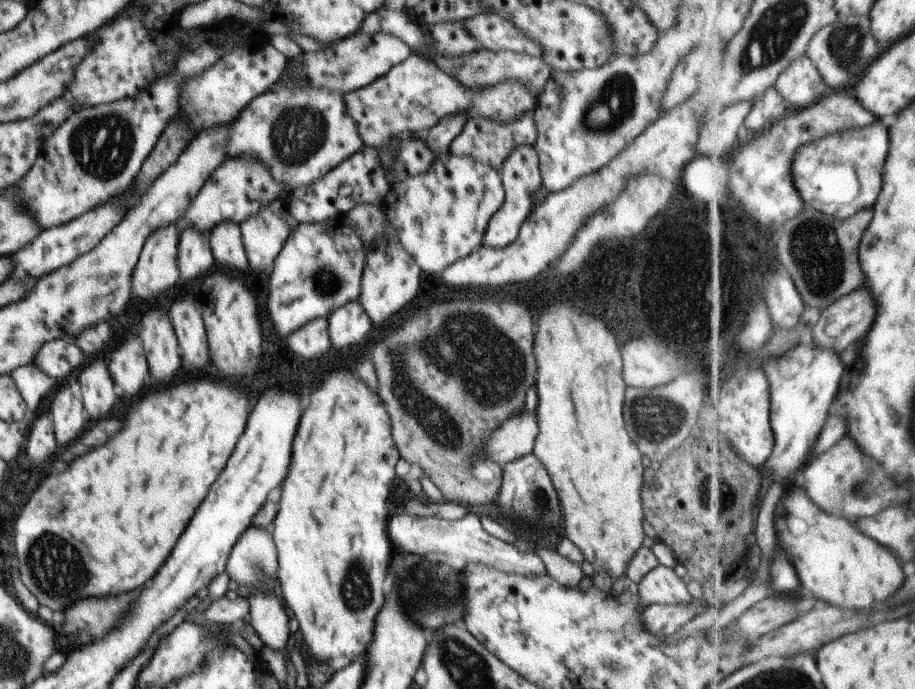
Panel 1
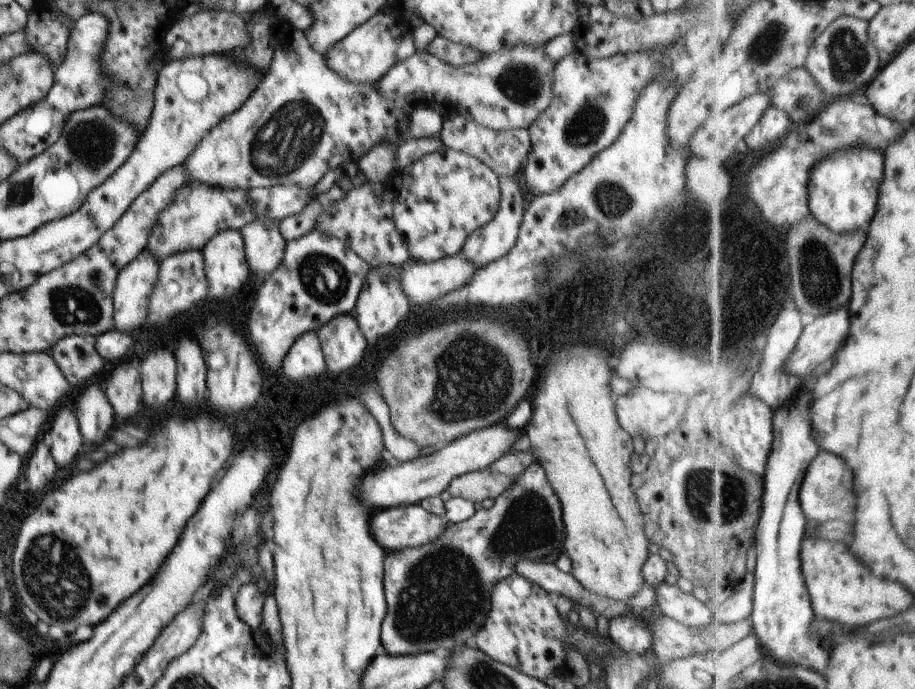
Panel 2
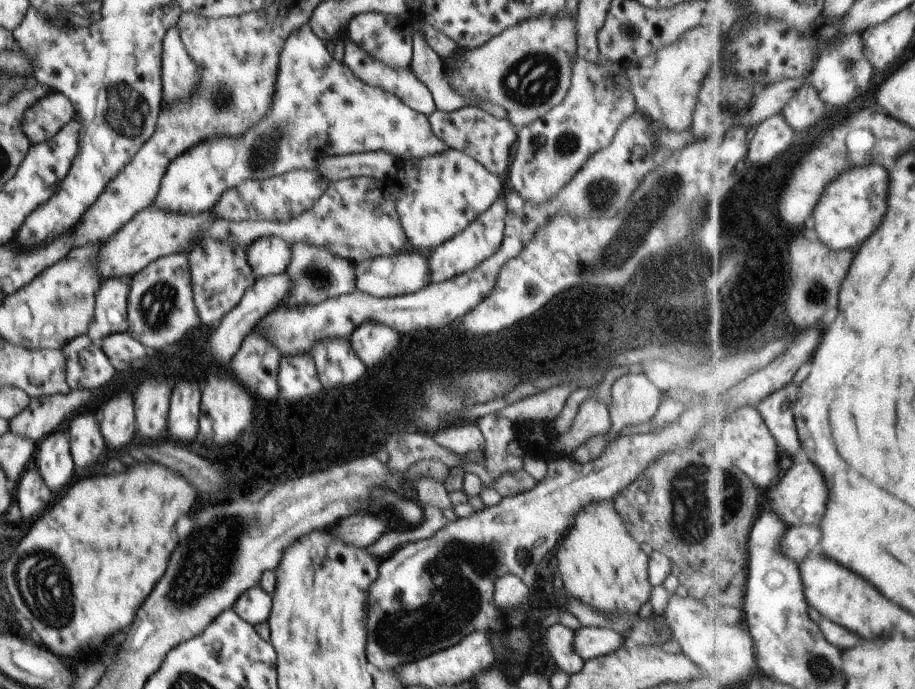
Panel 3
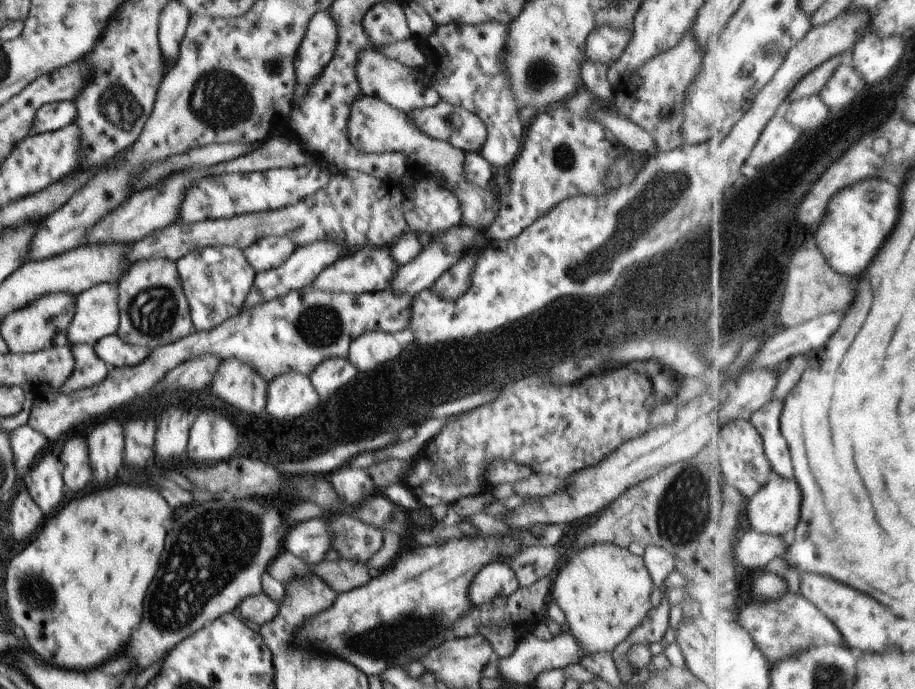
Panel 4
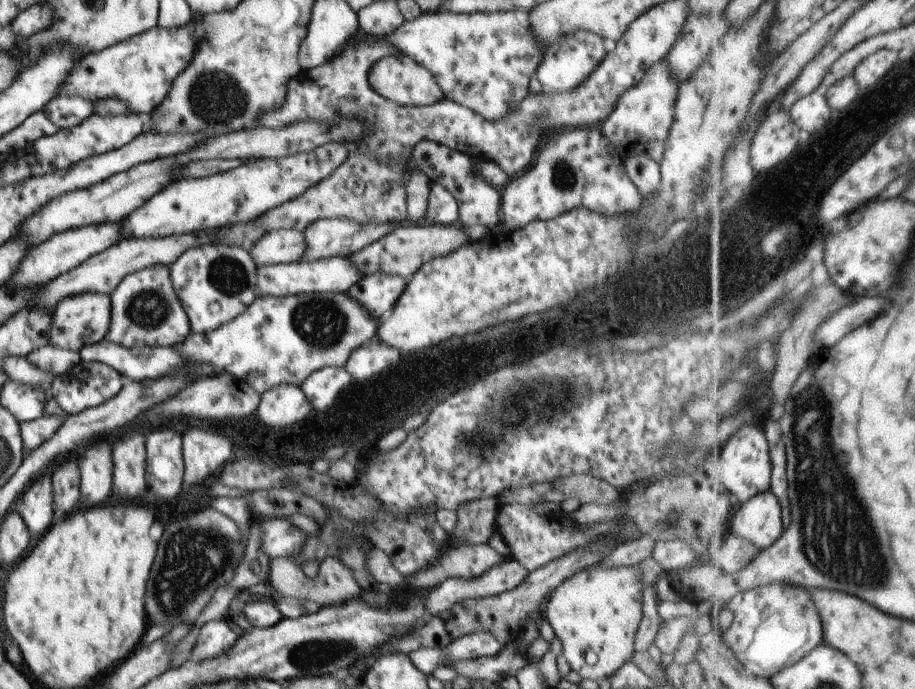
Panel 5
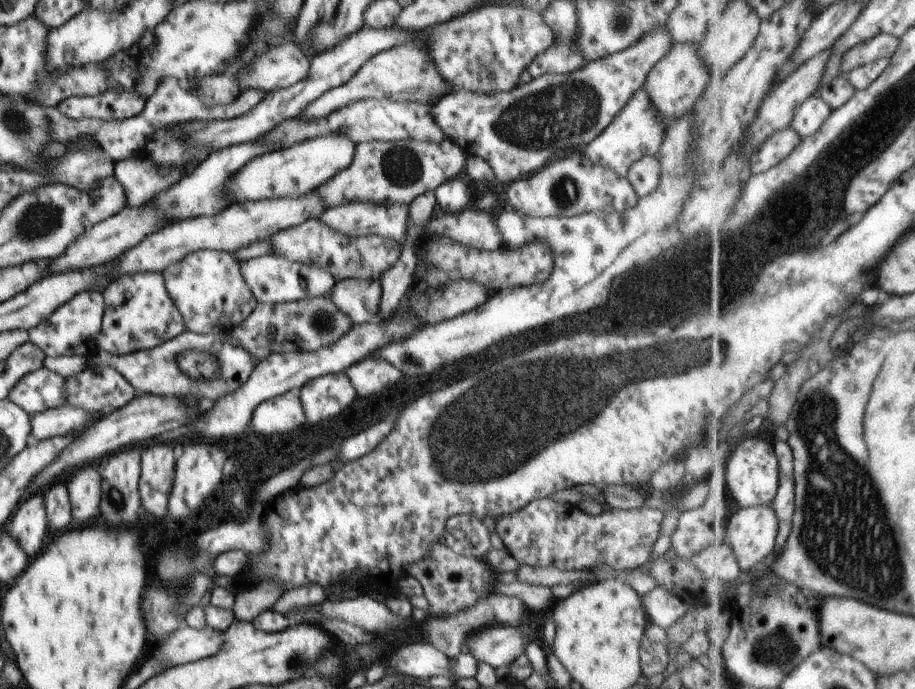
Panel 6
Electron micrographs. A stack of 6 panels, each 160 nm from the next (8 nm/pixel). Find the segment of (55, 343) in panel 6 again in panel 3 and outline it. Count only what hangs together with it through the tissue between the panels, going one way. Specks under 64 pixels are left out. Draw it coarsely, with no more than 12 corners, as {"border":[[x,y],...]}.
{"border":[[131,276],[103,279],[87,335],[93,343],[128,327]]}

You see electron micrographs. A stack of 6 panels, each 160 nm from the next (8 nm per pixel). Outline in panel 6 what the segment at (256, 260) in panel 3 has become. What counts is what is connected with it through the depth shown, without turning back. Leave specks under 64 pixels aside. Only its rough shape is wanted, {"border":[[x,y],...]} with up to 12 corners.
{"border":[[315,219],[272,234],[270,252],[335,282],[378,279],[402,246]]}

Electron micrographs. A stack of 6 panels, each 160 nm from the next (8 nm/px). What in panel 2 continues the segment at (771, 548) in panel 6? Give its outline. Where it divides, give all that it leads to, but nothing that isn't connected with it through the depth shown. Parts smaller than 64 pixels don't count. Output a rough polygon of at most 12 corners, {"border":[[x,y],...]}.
{"border":[[821,452],[800,493],[807,520],[853,514],[853,470]]}

